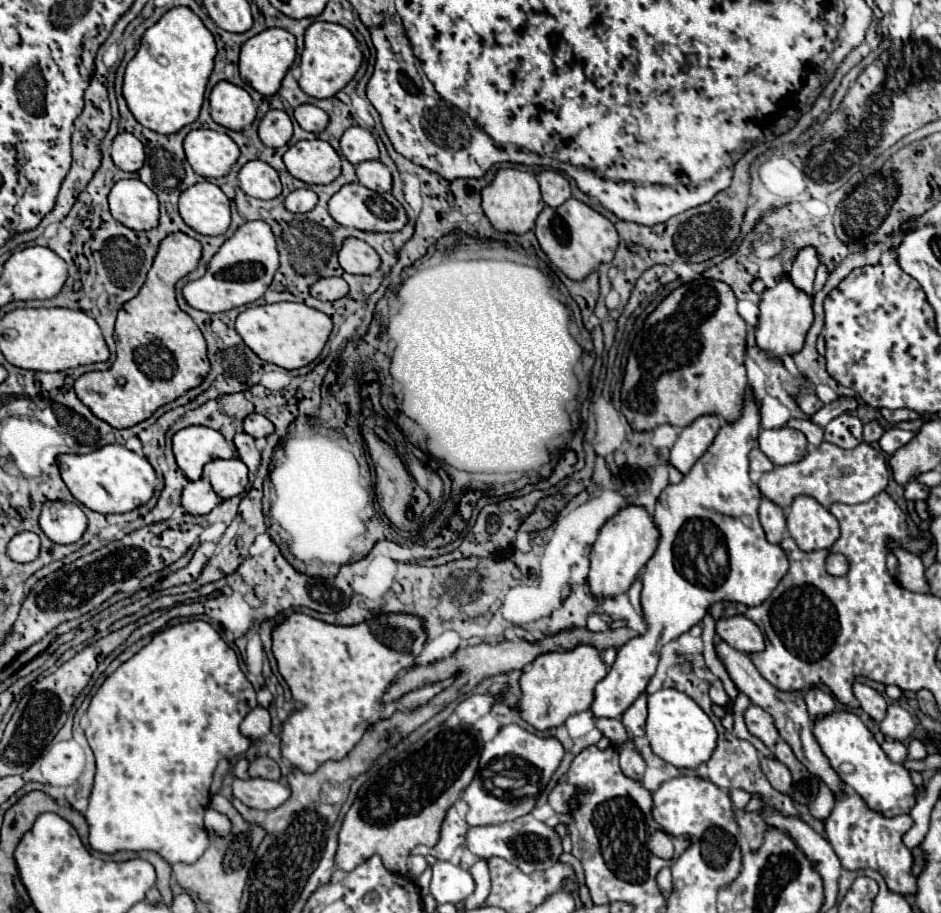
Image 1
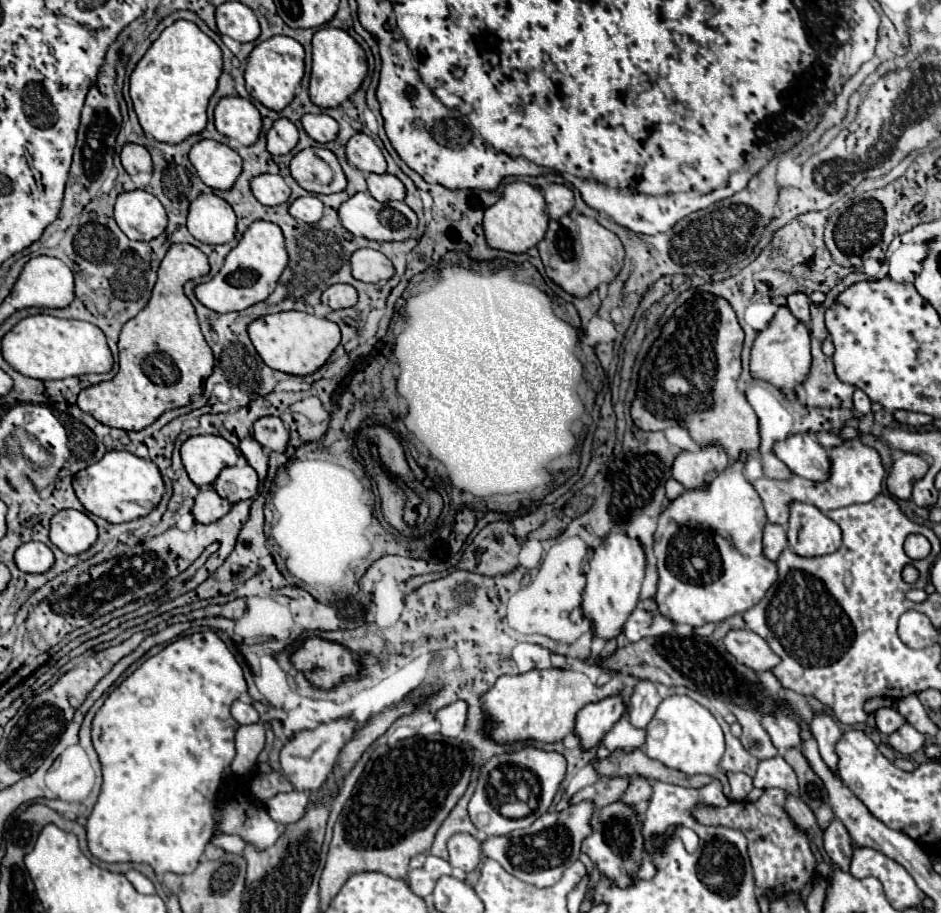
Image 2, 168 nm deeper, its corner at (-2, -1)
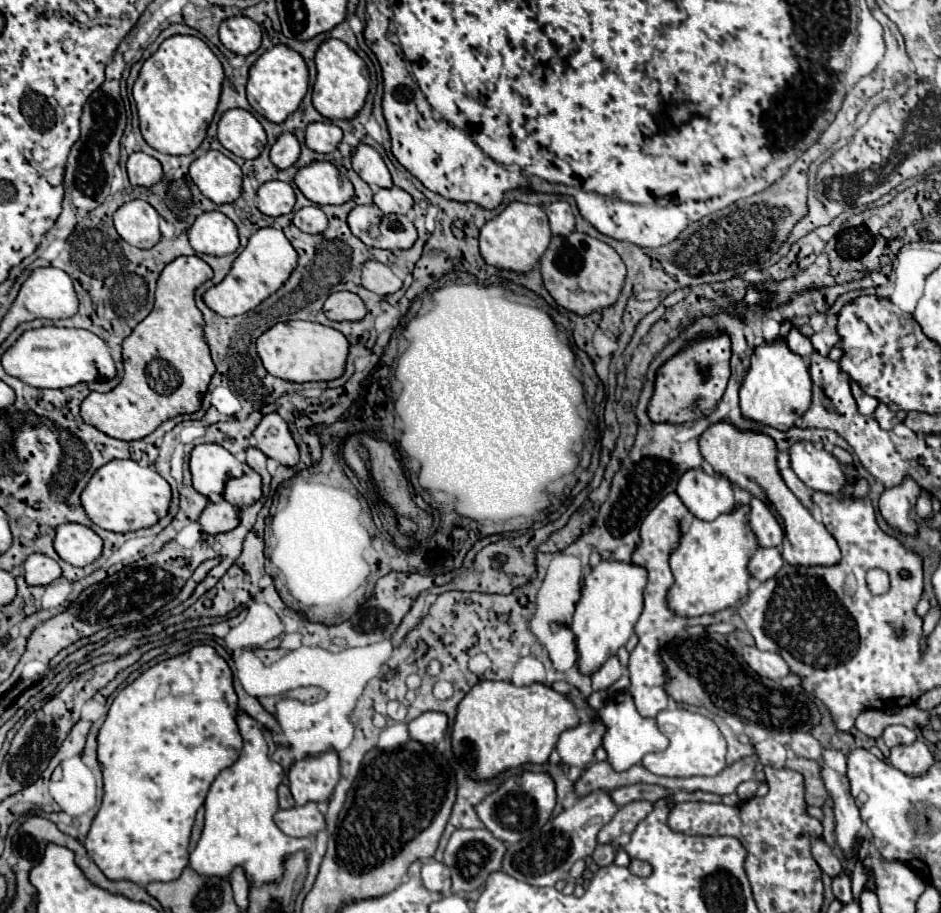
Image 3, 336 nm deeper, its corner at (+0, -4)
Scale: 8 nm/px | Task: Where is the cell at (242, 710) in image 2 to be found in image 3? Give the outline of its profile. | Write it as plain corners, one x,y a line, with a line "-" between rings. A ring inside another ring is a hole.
239,712
237,722
243,736
241,756
233,766
225,768
209,788
205,800
205,828
191,852
189,866
197,874
217,878
229,878
233,868
241,866
249,884
263,886
279,882
285,872
287,856
299,850
313,854
315,840
291,838
275,826
273,816
279,810
277,786
283,782
285,770
267,756
267,742
261,726
243,712

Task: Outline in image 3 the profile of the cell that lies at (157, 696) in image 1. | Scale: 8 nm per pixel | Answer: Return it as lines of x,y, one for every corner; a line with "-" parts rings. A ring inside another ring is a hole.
195,646
193,650
189,650
187,654
179,654
175,658
169,658
165,662
155,664
153,668
149,668
147,672
143,672
135,682
131,682
129,686
125,686
123,690
119,690
119,694
115,696
109,714
101,726
99,732
99,762
103,768
103,782
105,782
105,794
103,794
103,804
91,824
91,830
85,838
85,848
91,856
91,860
99,866
99,870
111,878
111,880
129,880
135,882
139,886
145,886
149,882
169,882
181,876
183,868
189,864
189,838
191,838
191,828
195,822
195,814
201,808
201,804
205,802
207,790
213,784
215,776
225,770
227,766
231,766
241,752
241,734
237,728
237,694
233,690
233,674
227,666
227,662
211,648
211,646

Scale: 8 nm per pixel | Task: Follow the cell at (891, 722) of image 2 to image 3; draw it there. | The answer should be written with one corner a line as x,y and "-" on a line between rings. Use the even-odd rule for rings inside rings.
887,726
883,732
883,740
887,744
887,748
895,748
901,744
911,744
915,742
919,736
915,730
909,730
905,726

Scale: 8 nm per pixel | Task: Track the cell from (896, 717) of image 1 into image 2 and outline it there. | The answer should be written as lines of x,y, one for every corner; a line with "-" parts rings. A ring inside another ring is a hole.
905,723
893,735
889,735
889,745
903,755
911,755
925,745
925,735
921,735
913,725

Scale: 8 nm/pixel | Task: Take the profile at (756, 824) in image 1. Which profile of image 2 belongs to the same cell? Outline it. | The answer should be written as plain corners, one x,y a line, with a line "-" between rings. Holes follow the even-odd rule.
765,789
755,803
741,801
729,803
727,807
697,807
693,809
693,817
705,825
725,825
745,833
755,883
765,895
771,895
771,891
801,891
803,885
815,875
815,857
809,849
809,839
805,833
797,831
793,821
787,817
783,789

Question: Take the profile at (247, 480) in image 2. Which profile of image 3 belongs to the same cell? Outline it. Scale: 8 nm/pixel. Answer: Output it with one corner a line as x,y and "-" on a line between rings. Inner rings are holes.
247,472
241,478
229,480
223,498
237,508
255,504
261,498
261,476
257,472

